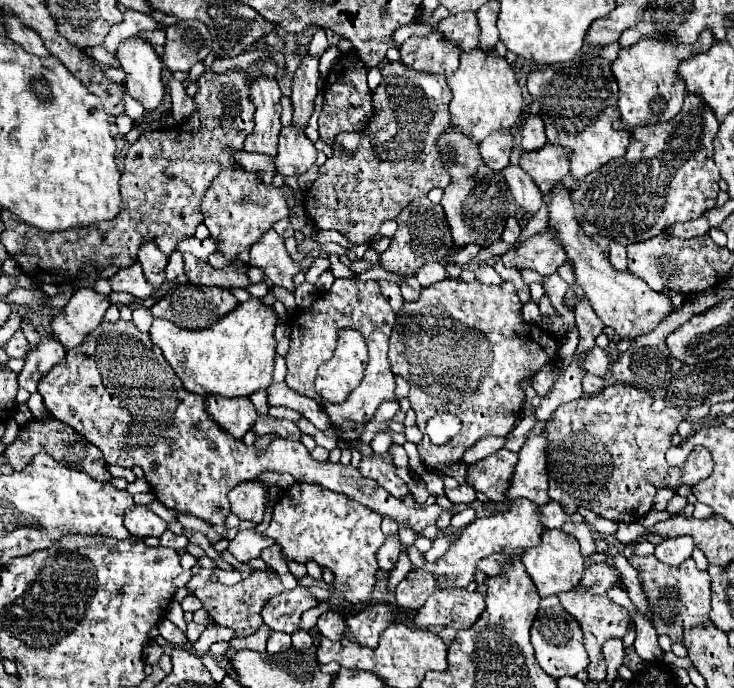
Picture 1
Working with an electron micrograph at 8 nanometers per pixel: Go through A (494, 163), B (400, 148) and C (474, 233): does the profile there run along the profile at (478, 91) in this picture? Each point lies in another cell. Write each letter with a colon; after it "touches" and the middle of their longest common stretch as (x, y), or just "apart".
A: touches (494, 131)
B: touches (450, 99)
C: touches (463, 133)

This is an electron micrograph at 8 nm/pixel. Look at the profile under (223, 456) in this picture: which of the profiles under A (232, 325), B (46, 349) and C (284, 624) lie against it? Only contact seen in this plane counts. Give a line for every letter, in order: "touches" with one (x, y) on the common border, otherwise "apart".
A: touches (172, 368)
B: touches (50, 370)
C: apart

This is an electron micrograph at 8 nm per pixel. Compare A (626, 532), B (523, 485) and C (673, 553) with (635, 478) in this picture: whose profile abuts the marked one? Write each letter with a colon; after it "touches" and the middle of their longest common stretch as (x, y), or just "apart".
A: touches (628, 522)
B: touches (546, 465)
C: apart

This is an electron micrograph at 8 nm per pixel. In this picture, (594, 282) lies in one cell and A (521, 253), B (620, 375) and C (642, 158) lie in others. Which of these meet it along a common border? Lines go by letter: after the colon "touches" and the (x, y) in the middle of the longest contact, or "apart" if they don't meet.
A: touches (559, 241)
B: touches (648, 332)
C: touches (576, 218)

